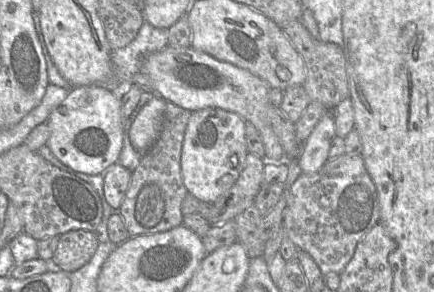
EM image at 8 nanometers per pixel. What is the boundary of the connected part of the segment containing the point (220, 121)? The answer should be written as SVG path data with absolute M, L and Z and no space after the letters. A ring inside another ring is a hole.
M207 107L192 112L184 133L180 170L188 192L200 202L214 203L237 181L248 154L245 120L235 112Z

